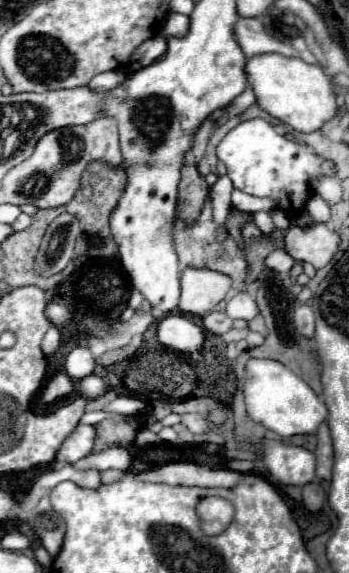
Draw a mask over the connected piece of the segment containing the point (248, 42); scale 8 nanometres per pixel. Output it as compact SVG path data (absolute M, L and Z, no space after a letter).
M240 16L234 24L234 38L240 44L246 58L252 58L258 54L270 54L270 52L278 52L282 56L296 56L296 50L290 44L266 34L258 18Z

